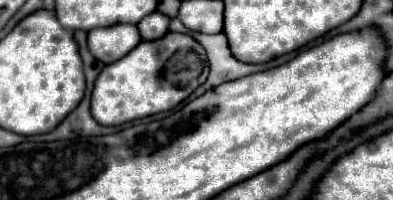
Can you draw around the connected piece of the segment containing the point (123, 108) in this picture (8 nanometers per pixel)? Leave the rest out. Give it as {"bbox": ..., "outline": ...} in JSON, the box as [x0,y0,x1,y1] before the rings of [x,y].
{"bbox":[92,33,208,125],"outline":[[[166,33],[160,39],[142,41],[136,49],[102,69],[92,91],[92,115],[100,125],[122,125],[170,111],[206,81],[208,71],[206,51],[192,35]]]}

